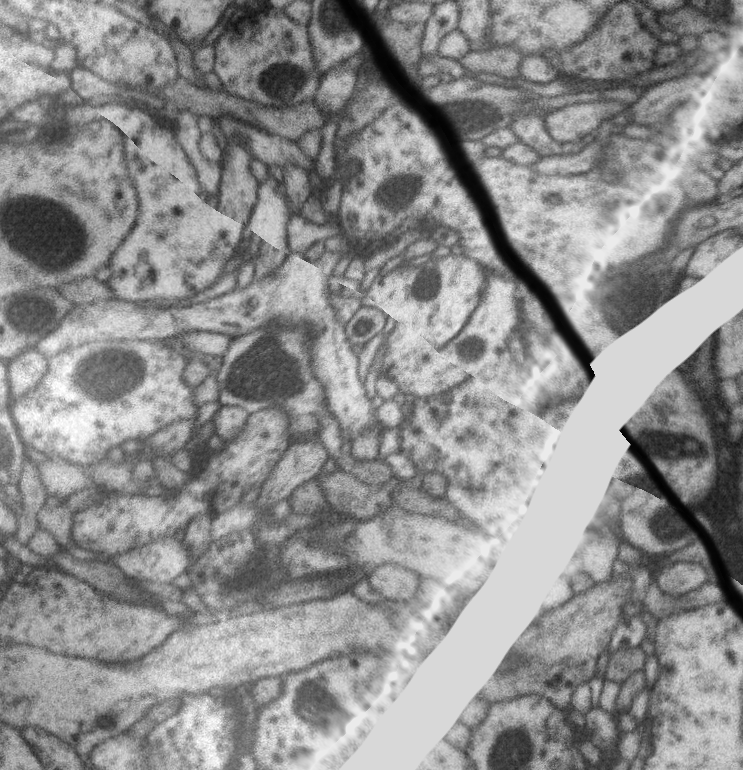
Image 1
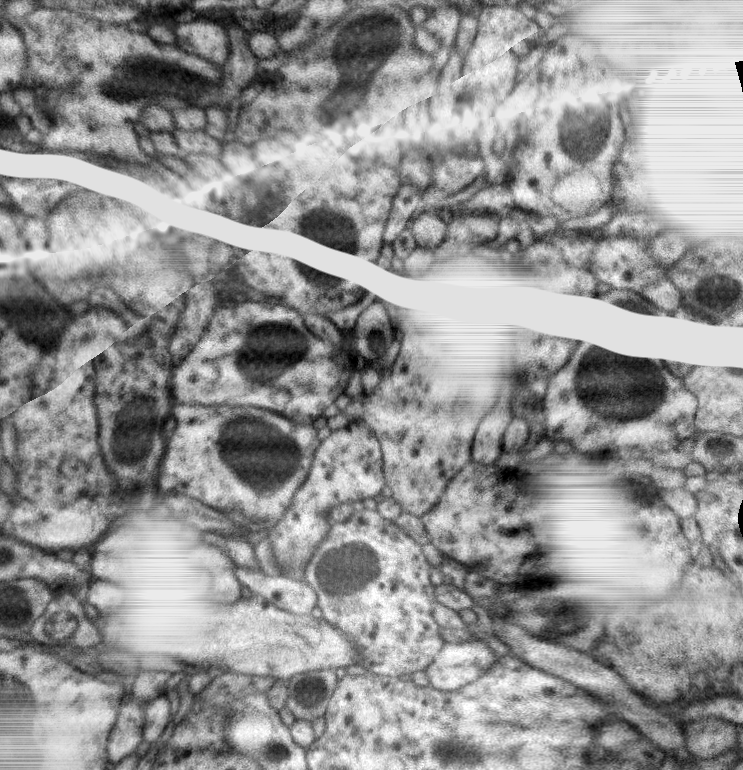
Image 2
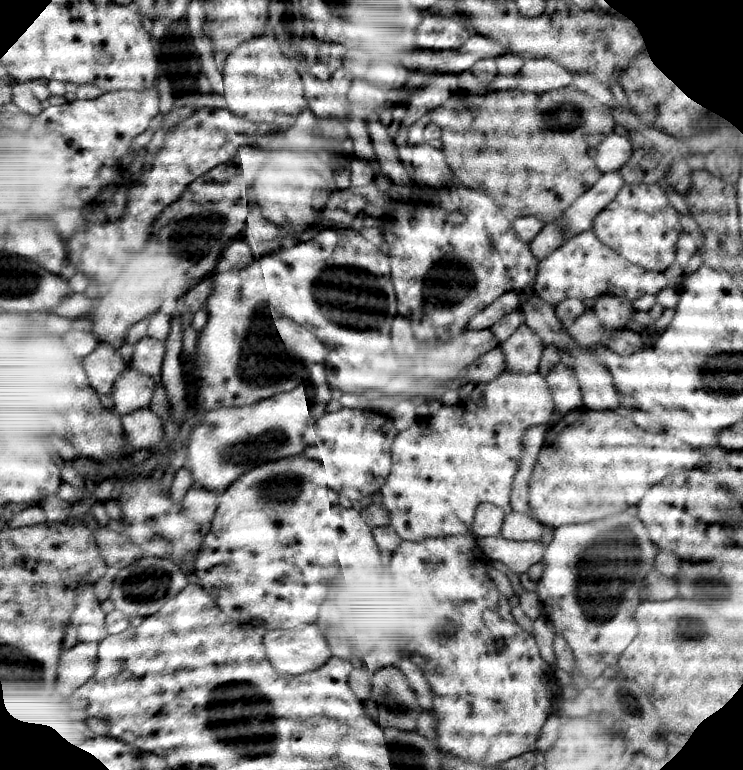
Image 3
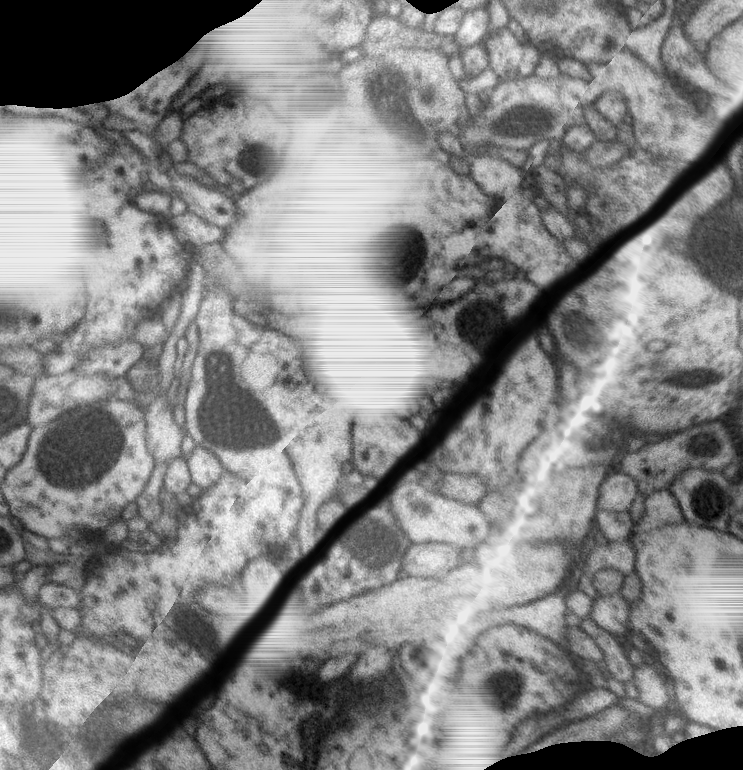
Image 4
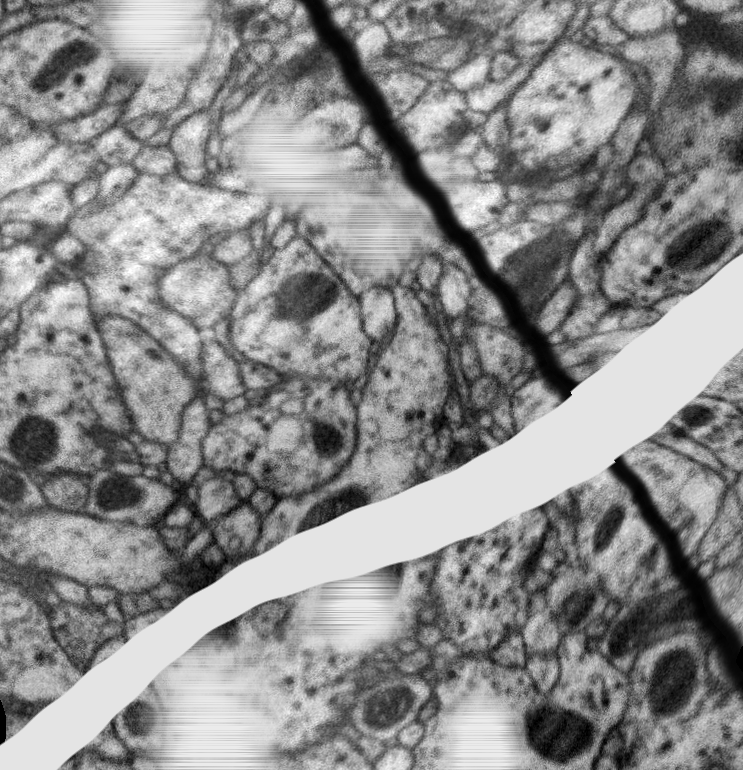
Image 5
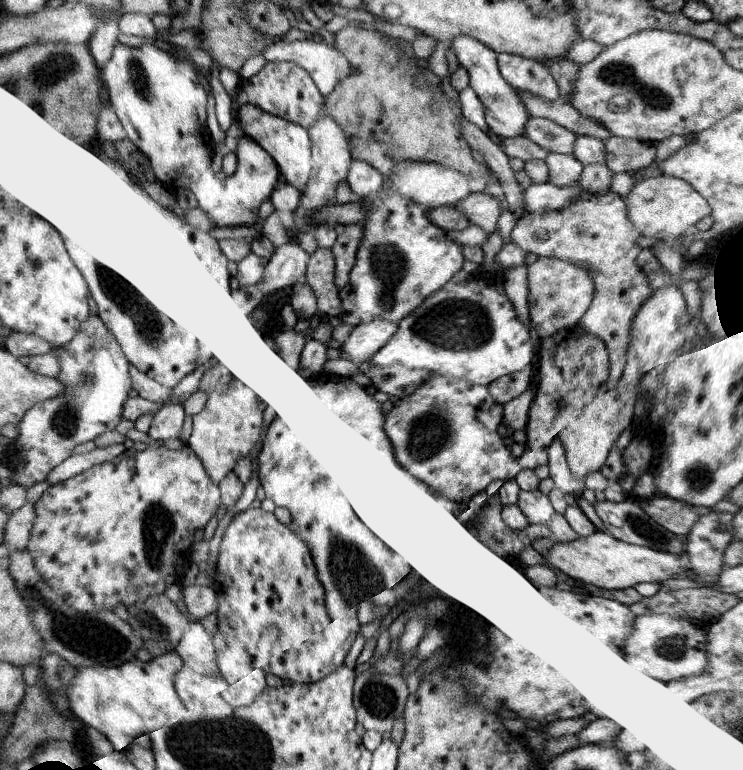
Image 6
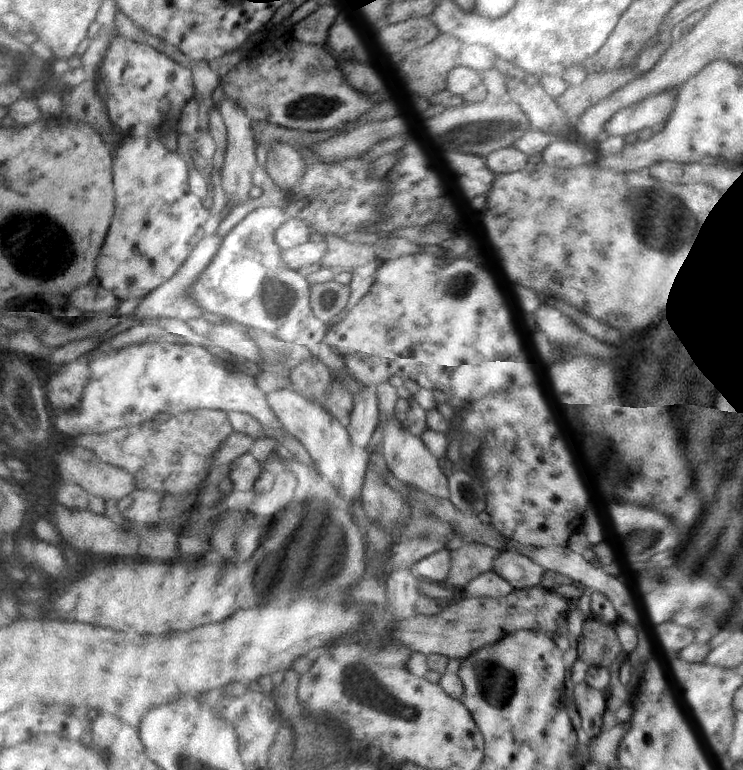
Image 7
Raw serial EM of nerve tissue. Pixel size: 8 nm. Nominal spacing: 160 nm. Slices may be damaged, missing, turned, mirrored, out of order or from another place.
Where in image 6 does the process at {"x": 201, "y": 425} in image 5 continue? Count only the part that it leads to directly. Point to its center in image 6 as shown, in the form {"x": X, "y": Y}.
{"x": 561, "y": 475}

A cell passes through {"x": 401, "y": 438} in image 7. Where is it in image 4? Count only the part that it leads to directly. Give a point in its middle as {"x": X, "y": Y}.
{"x": 472, "y": 489}

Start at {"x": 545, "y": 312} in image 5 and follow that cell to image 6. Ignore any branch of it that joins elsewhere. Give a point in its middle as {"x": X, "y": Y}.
{"x": 147, "y": 388}

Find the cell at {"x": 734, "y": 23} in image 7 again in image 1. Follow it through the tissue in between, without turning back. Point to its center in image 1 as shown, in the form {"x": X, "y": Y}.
{"x": 573, "y": 123}

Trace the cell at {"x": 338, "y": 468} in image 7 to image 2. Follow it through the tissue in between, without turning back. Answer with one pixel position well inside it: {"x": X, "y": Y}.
{"x": 485, "y": 441}

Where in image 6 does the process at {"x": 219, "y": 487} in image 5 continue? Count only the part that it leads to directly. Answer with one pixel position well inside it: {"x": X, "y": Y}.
{"x": 538, "y": 508}

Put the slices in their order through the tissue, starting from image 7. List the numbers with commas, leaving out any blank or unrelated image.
7, 1, 4, 2, 3, 6, 5

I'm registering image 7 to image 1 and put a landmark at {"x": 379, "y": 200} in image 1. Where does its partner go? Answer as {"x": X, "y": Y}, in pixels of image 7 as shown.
{"x": 395, "y": 206}

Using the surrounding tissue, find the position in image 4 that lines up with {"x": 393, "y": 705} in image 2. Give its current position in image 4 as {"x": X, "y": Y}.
{"x": 332, "y": 685}

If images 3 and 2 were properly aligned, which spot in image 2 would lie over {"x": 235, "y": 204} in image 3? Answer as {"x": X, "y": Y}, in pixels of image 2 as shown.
{"x": 142, "y": 394}

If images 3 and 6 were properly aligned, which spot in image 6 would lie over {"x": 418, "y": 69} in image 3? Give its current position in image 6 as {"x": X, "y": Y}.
{"x": 528, "y": 109}

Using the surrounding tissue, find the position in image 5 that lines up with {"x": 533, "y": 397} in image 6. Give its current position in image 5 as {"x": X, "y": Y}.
{"x": 208, "y": 379}

